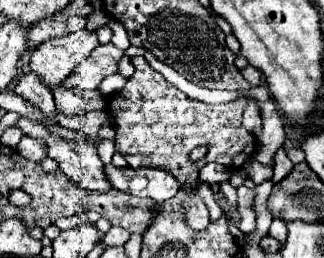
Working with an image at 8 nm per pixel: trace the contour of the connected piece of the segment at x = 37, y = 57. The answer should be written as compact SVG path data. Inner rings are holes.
M81 29L63 39L45 41L31 53L29 67L41 83L55 87L67 79L81 61L95 49L95 33Z

